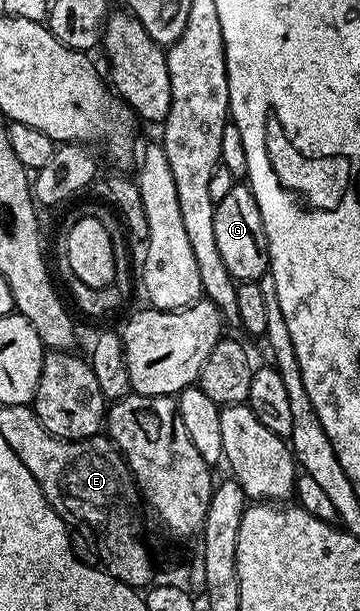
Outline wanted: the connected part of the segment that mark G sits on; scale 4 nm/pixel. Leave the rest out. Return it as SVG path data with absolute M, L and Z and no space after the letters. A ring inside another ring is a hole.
M234 183L233 189L215 205L215 246L223 258L223 266L238 282L257 282L269 272L269 243L263 230L263 218L248 183Z

